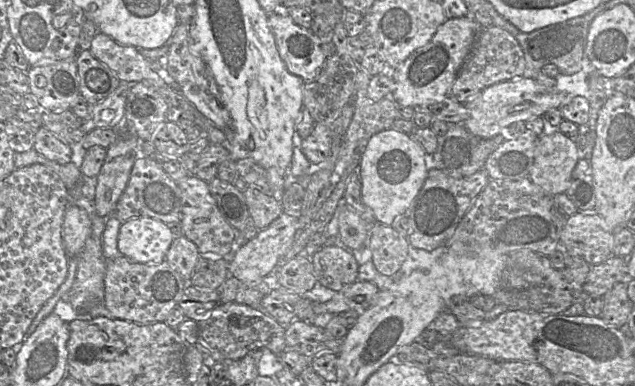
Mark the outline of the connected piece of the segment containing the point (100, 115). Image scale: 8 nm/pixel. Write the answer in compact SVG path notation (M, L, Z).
M121 81L118 87L105 100L92 106L90 116L84 119L83 131L88 134L97 128L115 129L125 118L125 104L127 94L133 83Z

